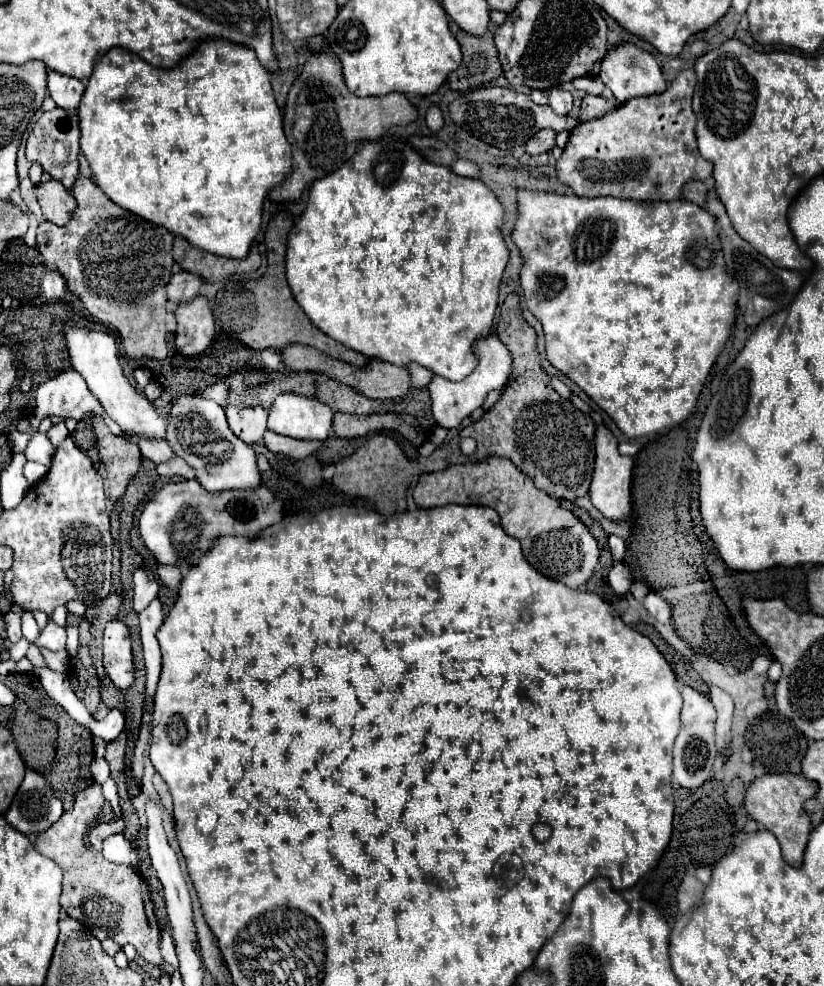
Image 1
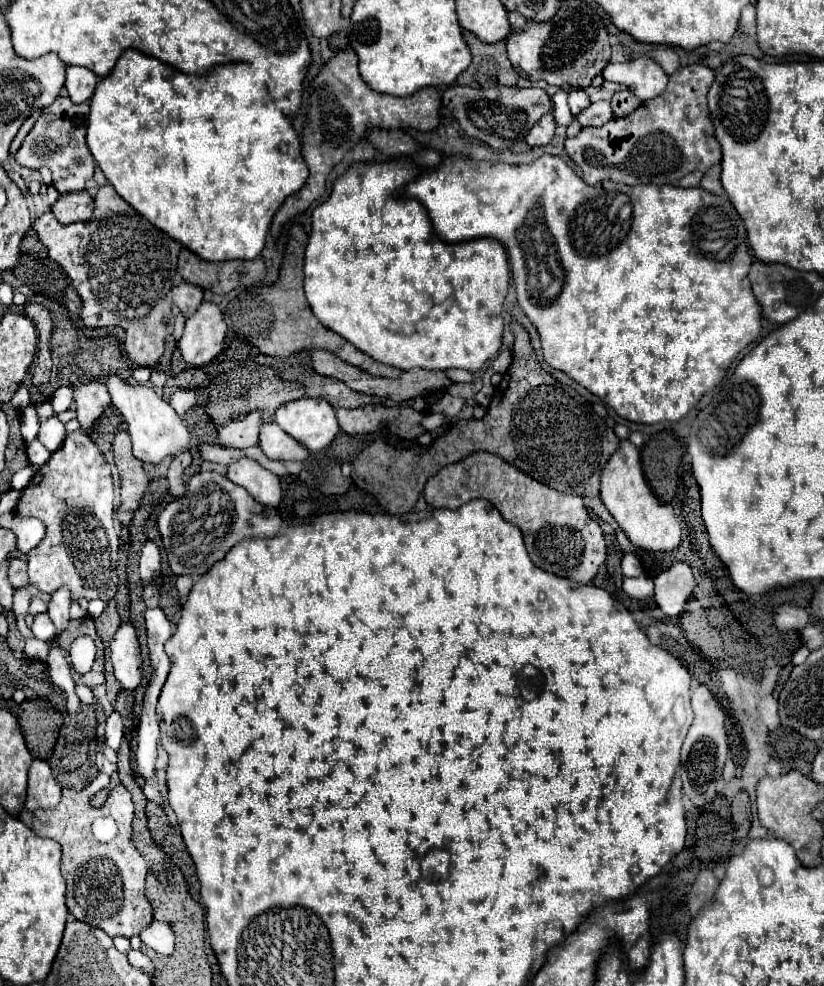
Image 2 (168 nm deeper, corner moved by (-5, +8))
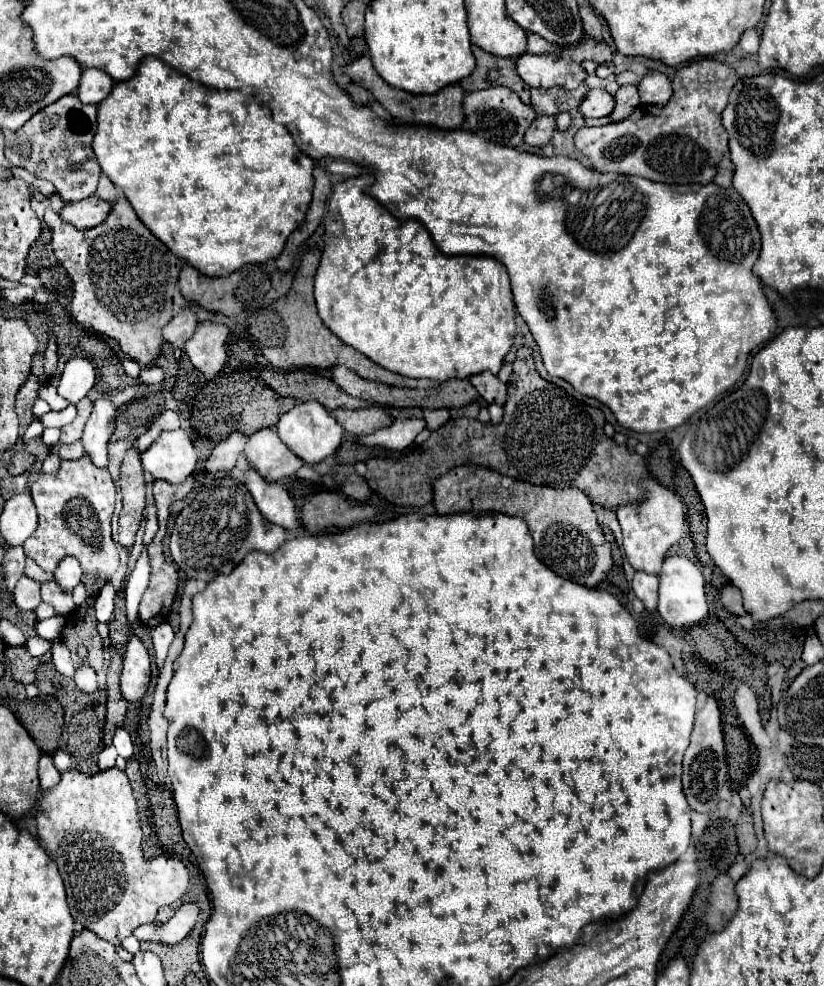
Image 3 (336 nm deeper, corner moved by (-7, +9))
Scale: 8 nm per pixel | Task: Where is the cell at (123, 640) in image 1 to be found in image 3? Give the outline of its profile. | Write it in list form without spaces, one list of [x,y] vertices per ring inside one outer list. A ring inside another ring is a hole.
[[[131,635],[129,643],[125,645],[123,653],[123,667],[121,667],[121,693],[127,701],[139,701],[149,685],[151,677],[151,659],[145,645]]]

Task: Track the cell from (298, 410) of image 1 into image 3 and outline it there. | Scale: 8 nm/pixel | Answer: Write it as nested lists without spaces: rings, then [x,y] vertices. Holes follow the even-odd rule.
[[[319,401],[299,403],[293,409],[289,409],[289,413],[283,413],[279,423],[277,423],[277,433],[279,433],[281,441],[285,441],[285,445],[297,457],[307,461],[309,465],[319,463],[325,457],[333,455],[337,451],[337,447],[341,445],[341,439],[343,439],[343,427],[337,421],[333,421],[329,411]]]

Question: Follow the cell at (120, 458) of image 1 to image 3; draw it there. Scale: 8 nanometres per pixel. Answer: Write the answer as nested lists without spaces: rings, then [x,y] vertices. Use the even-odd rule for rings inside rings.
[[[137,447],[127,449],[123,457],[119,487],[123,493],[123,511],[119,515],[119,543],[131,549],[135,543],[135,533],[143,521],[145,507],[145,473]]]

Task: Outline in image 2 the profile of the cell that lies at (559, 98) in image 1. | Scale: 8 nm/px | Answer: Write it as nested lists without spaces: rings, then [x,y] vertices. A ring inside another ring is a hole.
[[[571,90],[569,92],[569,110],[571,110],[571,114],[573,116],[577,116],[577,114],[581,114],[587,106],[591,104],[591,100],[589,100],[589,96],[585,94],[585,90]]]

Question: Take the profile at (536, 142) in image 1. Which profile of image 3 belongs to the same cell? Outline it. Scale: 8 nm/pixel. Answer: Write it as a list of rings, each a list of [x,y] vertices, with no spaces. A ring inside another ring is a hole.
[[[541,115],[533,121],[533,125],[527,129],[525,133],[525,143],[527,145],[535,145],[535,147],[543,147],[551,141],[553,131],[557,129],[557,121],[555,115]]]

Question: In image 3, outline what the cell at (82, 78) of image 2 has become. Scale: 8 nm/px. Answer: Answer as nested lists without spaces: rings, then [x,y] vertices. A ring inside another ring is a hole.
[[[83,69],[81,73],[81,83],[77,87],[77,97],[87,105],[93,103],[97,105],[103,101],[109,91],[113,89],[113,79],[105,75],[101,69]]]

